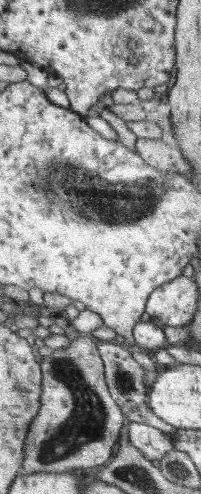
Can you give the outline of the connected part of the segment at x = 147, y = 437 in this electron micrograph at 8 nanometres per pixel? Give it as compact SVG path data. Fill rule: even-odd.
M129 422L128 435L130 443L141 449L149 460L158 463L168 452L174 448L172 436L141 422Z

